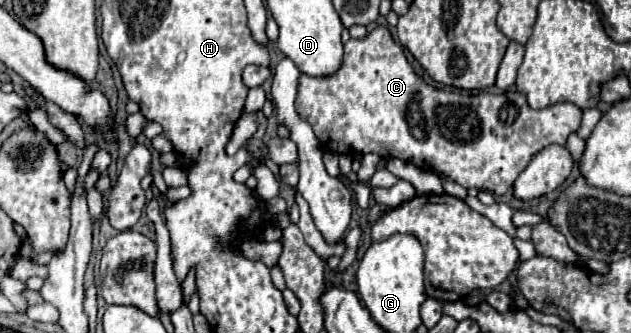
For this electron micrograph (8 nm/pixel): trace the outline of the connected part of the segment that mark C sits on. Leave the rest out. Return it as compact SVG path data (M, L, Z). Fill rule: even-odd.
M381 26L369 32L365 40L351 38L345 44L343 66L337 74L325 78L311 78L303 74L303 118L313 126L315 136L325 150L351 156L375 152L385 160L401 158L423 170L443 172L449 180L461 184L463 188L487 190L495 196L503 196L513 186L515 178L527 168L531 156L551 144L565 146L567 138L579 130L581 116L583 112L571 102L553 104L543 110L529 108L525 96L517 90L465 96L459 92L431 88L413 72L413 66L407 62L401 46L395 44L389 30Z

